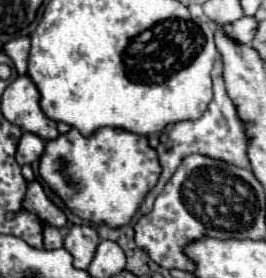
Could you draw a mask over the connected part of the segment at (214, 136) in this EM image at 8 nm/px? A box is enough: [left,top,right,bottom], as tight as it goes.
[139,60,249,214]

